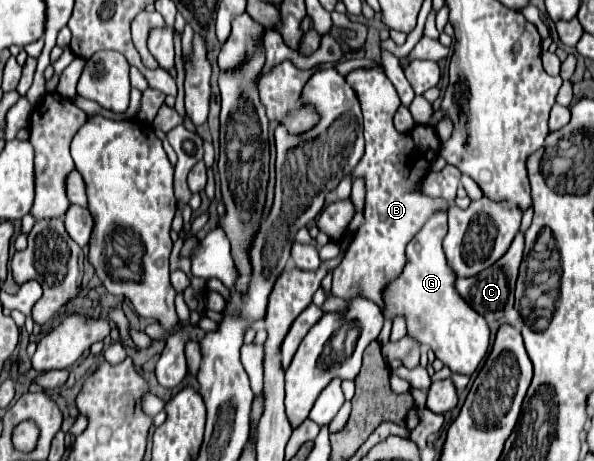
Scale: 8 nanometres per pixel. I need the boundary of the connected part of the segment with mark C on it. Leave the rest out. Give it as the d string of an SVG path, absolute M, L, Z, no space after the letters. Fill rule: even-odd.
M518 232L516 238L512 240L508 252L498 262L494 262L494 266L482 270L478 276L456 280L456 290L462 294L462 298L466 302L470 302L470 306L474 306L474 310L478 314L486 316L488 322L502 320L504 314L508 312L508 308L514 306L514 286L516 286L518 268L520 268L520 262L522 262L522 250L524 250L524 234Z

